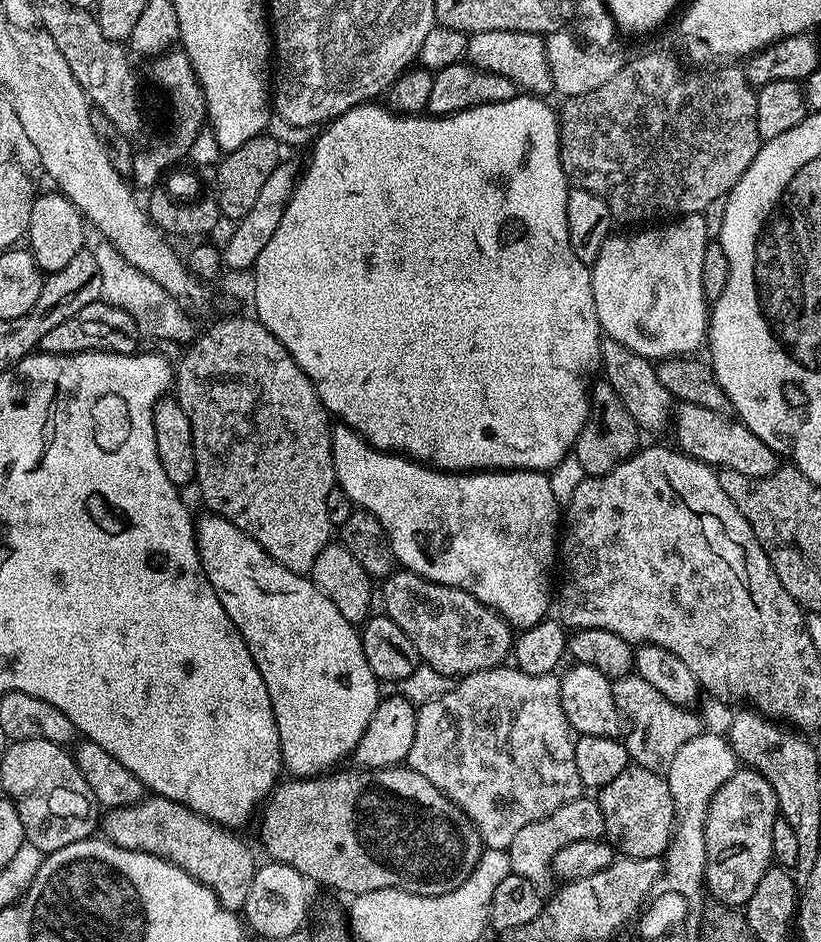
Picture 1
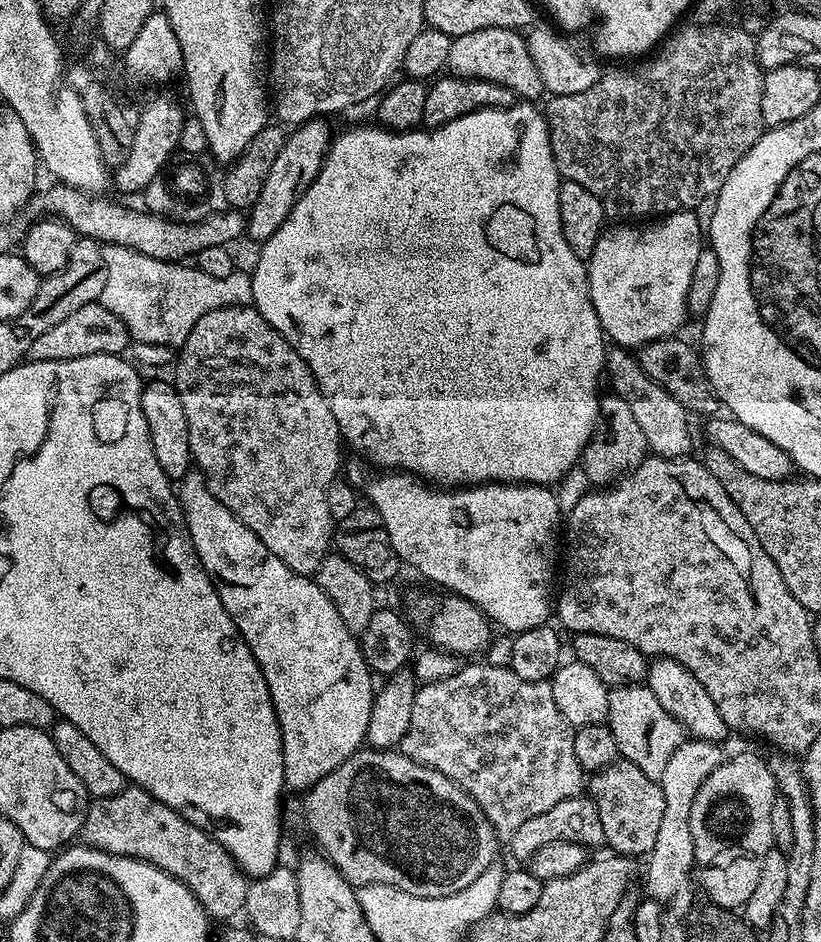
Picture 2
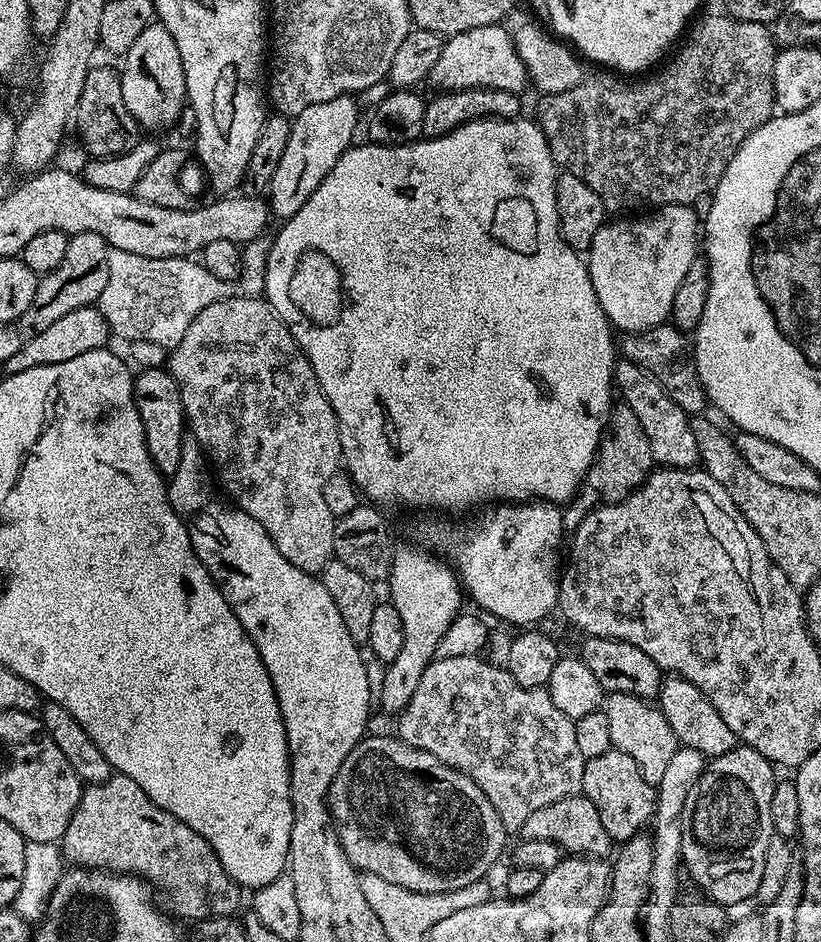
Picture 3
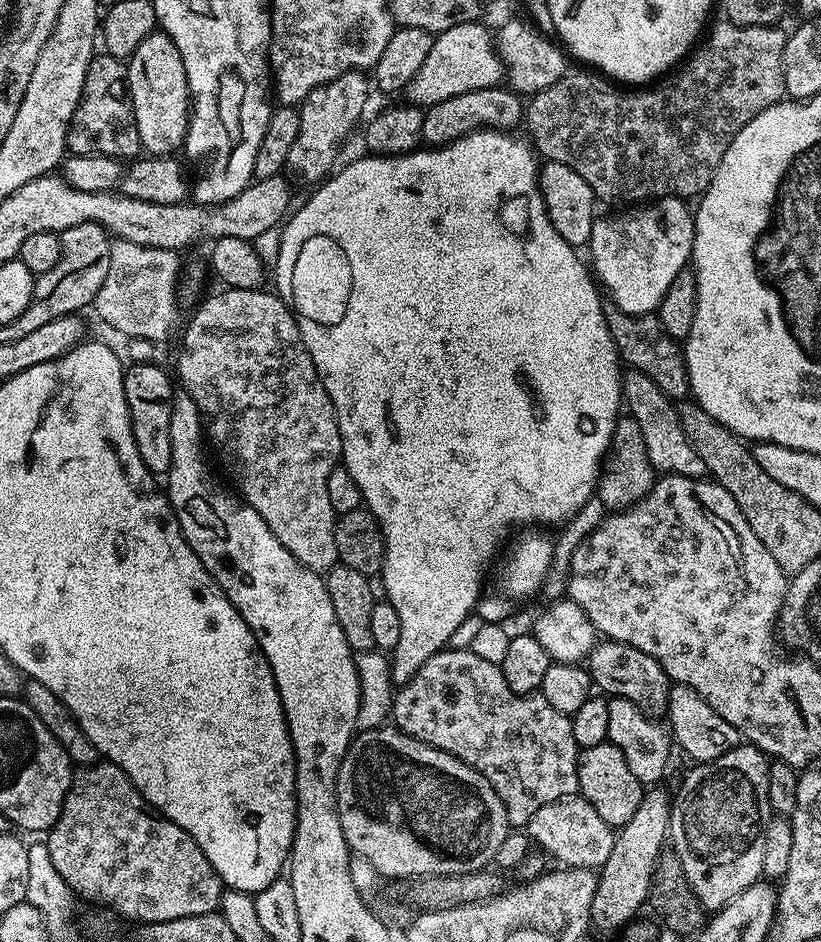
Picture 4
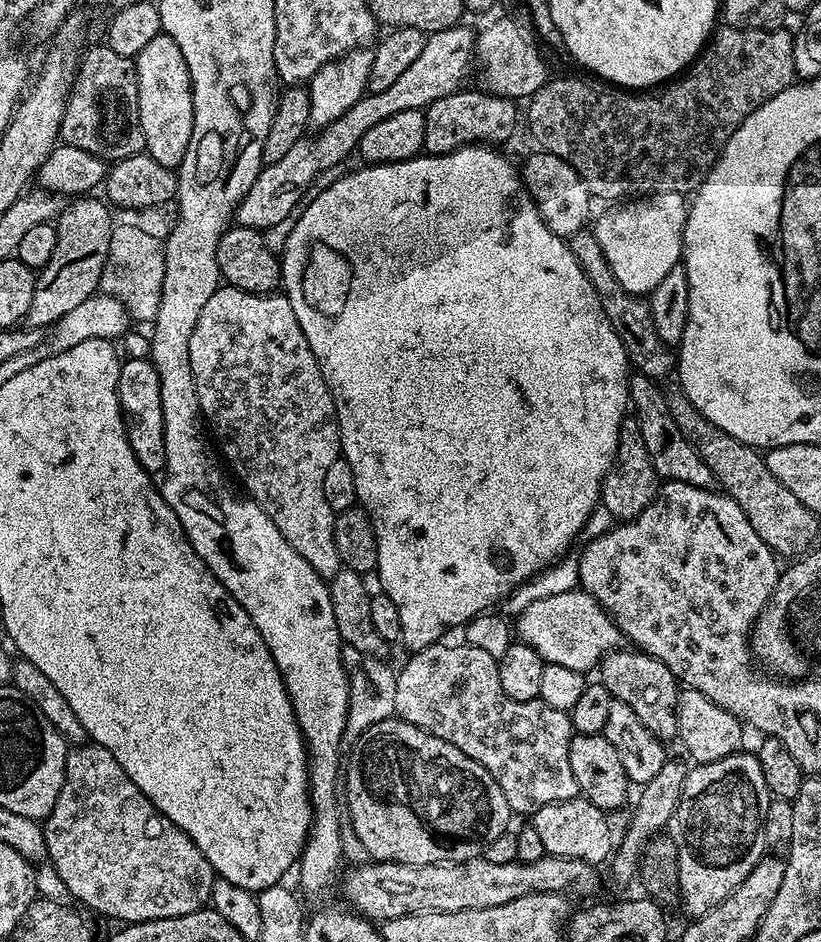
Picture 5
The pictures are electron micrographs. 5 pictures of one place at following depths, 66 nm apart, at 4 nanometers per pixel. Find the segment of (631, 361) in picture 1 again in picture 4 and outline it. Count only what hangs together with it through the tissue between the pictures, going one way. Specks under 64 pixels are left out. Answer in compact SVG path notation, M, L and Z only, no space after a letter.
M635 370L623 373L620 390L627 411L638 422L642 430L642 439L646 441L646 454L657 473L685 476L695 480L705 479L708 476L706 462L702 462L702 458L698 458L698 450L690 446L690 438L686 438L680 425L677 405L668 399L667 394L658 390L658 386L654 386L654 382L646 378L646 374Z

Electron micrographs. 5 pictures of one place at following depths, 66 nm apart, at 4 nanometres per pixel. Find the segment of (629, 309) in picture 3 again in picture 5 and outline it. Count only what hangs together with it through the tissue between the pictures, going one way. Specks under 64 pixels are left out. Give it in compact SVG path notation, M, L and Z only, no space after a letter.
M649 192L646 196L637 196L625 199L623 202L613 203L611 206L605 207L608 209L597 218L594 231L598 238L598 246L602 246L602 254L610 266L614 278L618 278L618 282L623 286L624 291L628 295L641 298L647 297L658 286L658 282L662 282L662 278L666 278L666 274L670 274L670 270L674 270L674 266L681 263L684 255L684 227L686 226L686 218L688 217L688 206L689 201L683 192Z

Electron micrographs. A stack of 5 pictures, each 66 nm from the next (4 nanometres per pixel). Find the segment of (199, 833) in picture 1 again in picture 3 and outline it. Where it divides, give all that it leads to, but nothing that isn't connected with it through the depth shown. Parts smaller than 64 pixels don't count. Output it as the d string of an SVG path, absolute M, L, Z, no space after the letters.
M119 774L112 775L101 784L89 784L81 791L78 806L70 818L70 826L66 826L62 855L72 866L111 870L129 876L139 876L152 886L157 884L172 899L173 910L184 920L199 922L212 920L216 916L232 918L241 911L242 889L239 884L234 883L230 874L226 874L210 842L206 842L202 834L190 830L186 822L174 818L174 814L154 806L154 802L150 802L150 798L142 790L142 786L138 786L138 782Z

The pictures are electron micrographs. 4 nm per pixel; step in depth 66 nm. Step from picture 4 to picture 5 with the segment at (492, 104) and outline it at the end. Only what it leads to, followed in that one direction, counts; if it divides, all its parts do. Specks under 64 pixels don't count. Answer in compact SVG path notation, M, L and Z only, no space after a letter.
M487 90L468 91L446 94L446 98L438 98L438 102L423 109L426 122L424 152L427 155L441 156L470 144L500 146L503 140L508 140L515 134L517 101L509 100L506 96L496 96Z

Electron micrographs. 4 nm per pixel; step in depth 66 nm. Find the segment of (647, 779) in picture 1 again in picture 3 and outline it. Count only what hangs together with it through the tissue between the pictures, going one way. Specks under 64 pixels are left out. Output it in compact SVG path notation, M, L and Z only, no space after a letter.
M620 748L606 750L606 754L598 754L598 758L585 760L582 770L583 799L588 799L591 811L606 826L606 834L614 842L623 842L641 835L649 827L656 814L656 790L653 784L642 778L642 770L638 770L638 762L630 758L630 754L622 754Z

